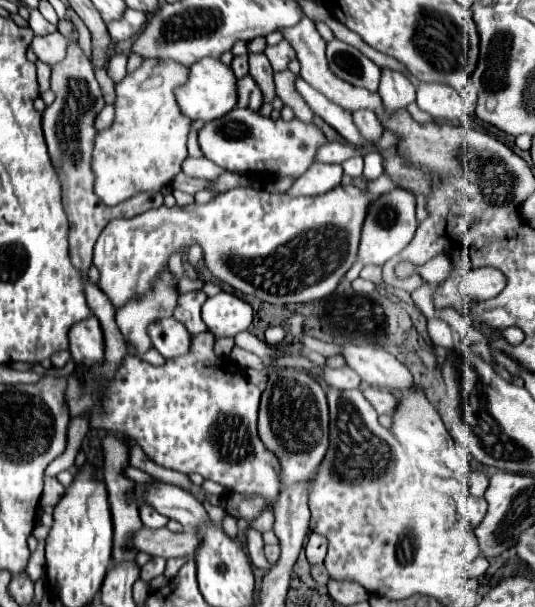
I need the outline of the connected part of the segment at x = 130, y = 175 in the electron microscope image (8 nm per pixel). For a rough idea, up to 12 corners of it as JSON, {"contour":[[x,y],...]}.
{"contour":[[148,58],[116,84],[94,190],[114,206],[162,190],[188,156],[174,90],[188,68]]}

